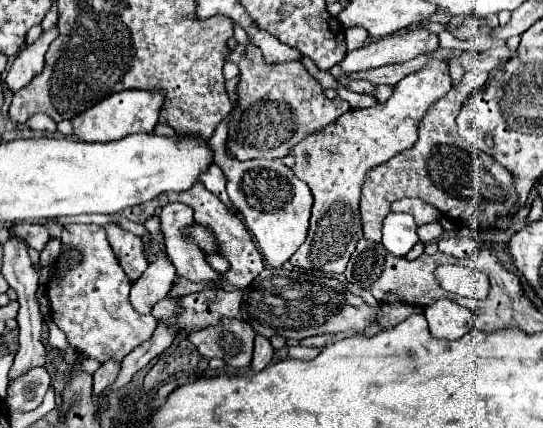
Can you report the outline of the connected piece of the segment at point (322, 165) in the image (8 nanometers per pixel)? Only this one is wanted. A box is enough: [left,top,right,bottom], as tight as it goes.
[290,61,450,273]

